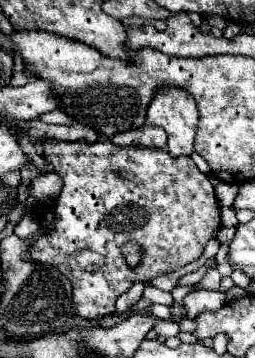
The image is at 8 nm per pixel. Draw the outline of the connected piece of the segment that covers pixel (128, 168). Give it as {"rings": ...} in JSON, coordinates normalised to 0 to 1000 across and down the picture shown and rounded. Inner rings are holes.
{"rings":[[[384,377],[384,394],[369,394],[369,399],[353,399],[353,394],[251,399],[251,394],[212,394],[212,388],[173,394],[173,439],[180,439],[188,455],[212,461],[212,478],[251,500],[251,522],[243,522],[227,556],[204,567],[204,584],[212,584],[212,595],[220,595],[212,640],[204,640],[196,651],[157,656],[157,662],[133,668],[133,684],[125,684],[118,712],[125,712],[125,723],[133,723],[141,735],[196,740],[196,746],[227,751],[243,768],[259,768],[259,779],[282,791],[282,858],[298,863],[298,880],[314,880],[322,891],[337,891],[337,897],[353,897],[353,902],[384,897],[384,891],[408,885],[408,880],[455,874],[447,846],[455,846],[463,830],[431,830],[431,824],[471,824],[471,818],[502,813],[533,785],[573,791],[573,785],[620,774],[620,768],[635,768],[635,763],[690,757],[690,751],[706,751],[706,746],[722,746],[722,740],[769,729],[769,723],[792,712],[800,684],[808,684],[831,662],[847,662],[847,651],[855,651],[855,640],[863,640],[863,628],[871,628],[871,623],[863,623],[863,573],[855,573],[855,561],[847,561],[847,550],[839,550],[839,522],[831,522],[816,489],[792,483],[792,478],[776,478],[776,466],[761,461],[761,450],[753,450],[745,439],[722,439],[722,433],[675,439],[675,433],[667,433],[659,422],[643,422],[643,416],[463,411],[463,405],[447,405],[447,399],[439,399],[424,383],[408,383],[408,377]],[[502,679],[533,679],[533,684],[557,696],[557,723],[549,723],[549,735],[541,735],[533,751],[510,751],[510,740],[494,735],[486,707],[478,707],[478,690],[502,684]]]}

